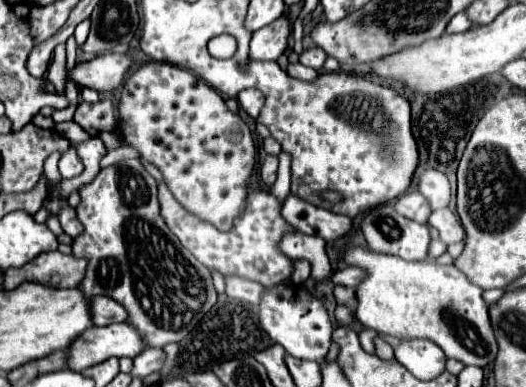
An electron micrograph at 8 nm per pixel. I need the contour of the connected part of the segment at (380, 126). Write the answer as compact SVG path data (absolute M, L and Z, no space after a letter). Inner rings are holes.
M250 61L250 67L246 73L238 73L240 79L236 81L242 81L244 85L256 85L256 89L260 89L266 97L266 103L258 115L258 123L266 125L272 133L272 137L282 145L282 151L288 153L292 157L292 193L298 195L300 199L304 199L306 203L310 205L316 205L316 207L322 207L322 209L330 209L332 213L340 213L340 215L348 215L348 217L356 217L356 215L362 215L364 211L368 211L370 207L378 207L382 203L390 203L392 199L398 199L398 195L402 195L402 191L408 191L410 185L412 185L412 177L414 177L414 171L418 167L418 149L416 149L416 143L414 143L414 137L412 137L412 125L410 125L410 103L406 101L406 97L398 95L392 87L384 87L382 83L378 81L368 81L368 79L362 79L358 75L352 75L352 73L346 73L346 71L332 71L332 73L320 73L316 81L308 83L308 81L300 81L300 79L294 79L290 77L286 71L280 69L280 65L276 61ZM324 189L334 189L334 191L340 191L344 195L344 201L340 203L328 203L324 199L318 197L320 191Z

